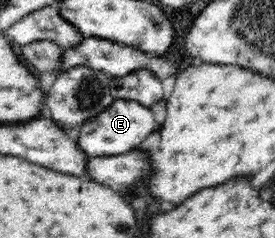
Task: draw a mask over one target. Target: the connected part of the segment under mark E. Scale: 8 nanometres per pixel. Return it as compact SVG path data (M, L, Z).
M114 99L103 112L80 125L75 143L87 156L115 156L128 153L139 146L143 140L159 130L153 112L145 105L139 104L135 99Z

